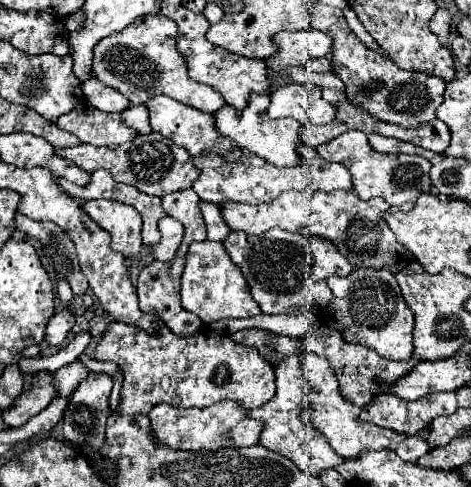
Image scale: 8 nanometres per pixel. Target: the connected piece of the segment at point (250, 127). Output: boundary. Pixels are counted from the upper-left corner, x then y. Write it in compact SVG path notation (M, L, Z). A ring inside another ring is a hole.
M252 92L248 106L244 110L236 110L230 104L222 106L214 114L214 126L220 134L232 138L236 146L254 152L256 156L264 158L266 162L274 166L296 166L300 162L298 152L296 152L300 122L294 118L284 118L284 120L268 118L268 94L266 92L260 92L260 94Z

